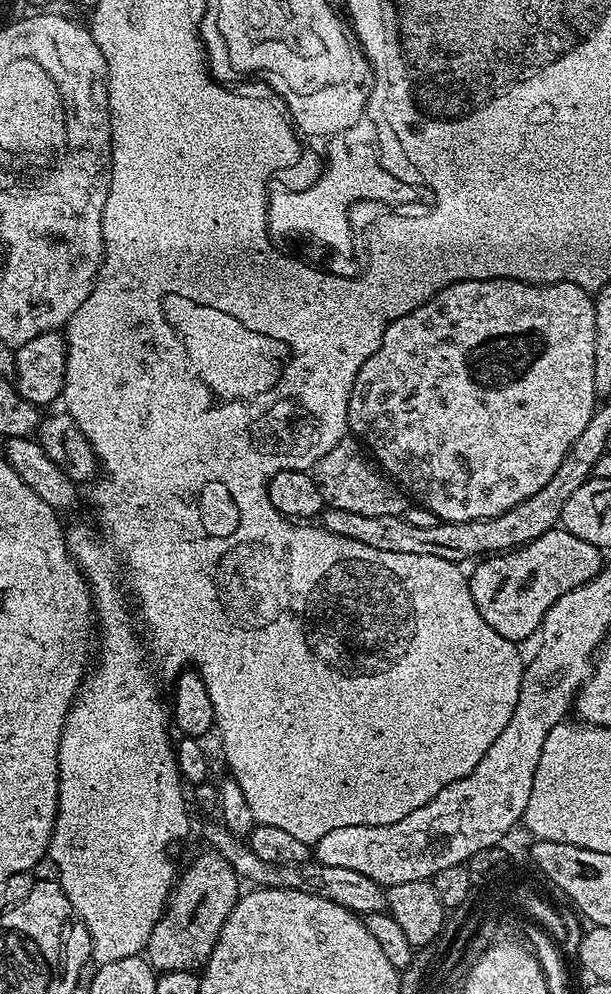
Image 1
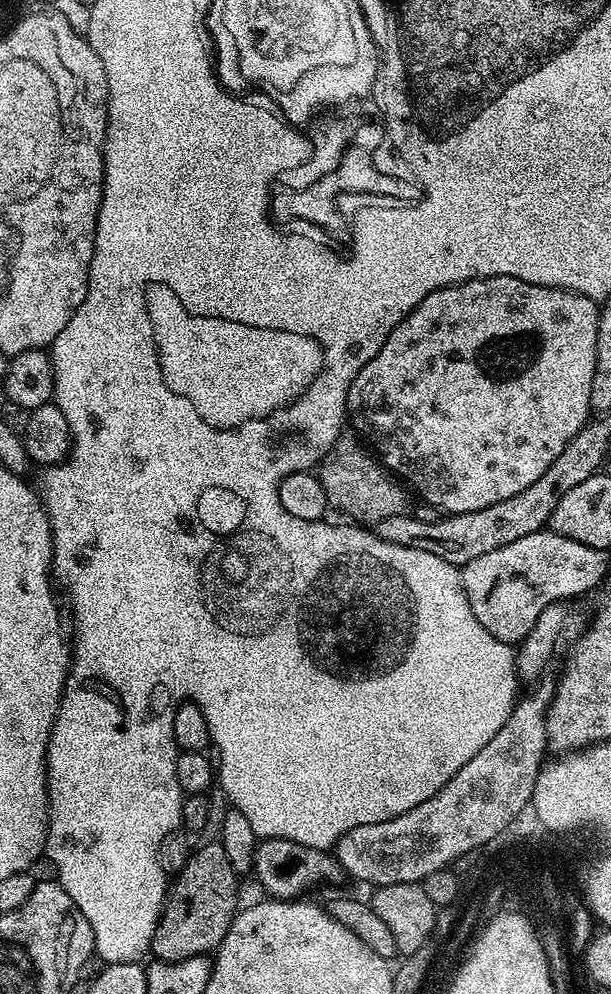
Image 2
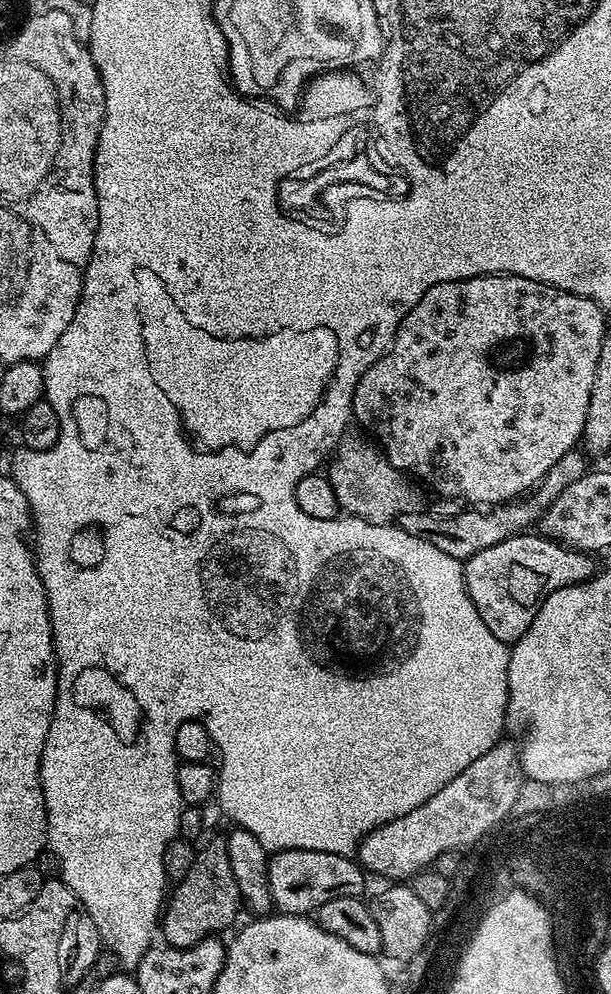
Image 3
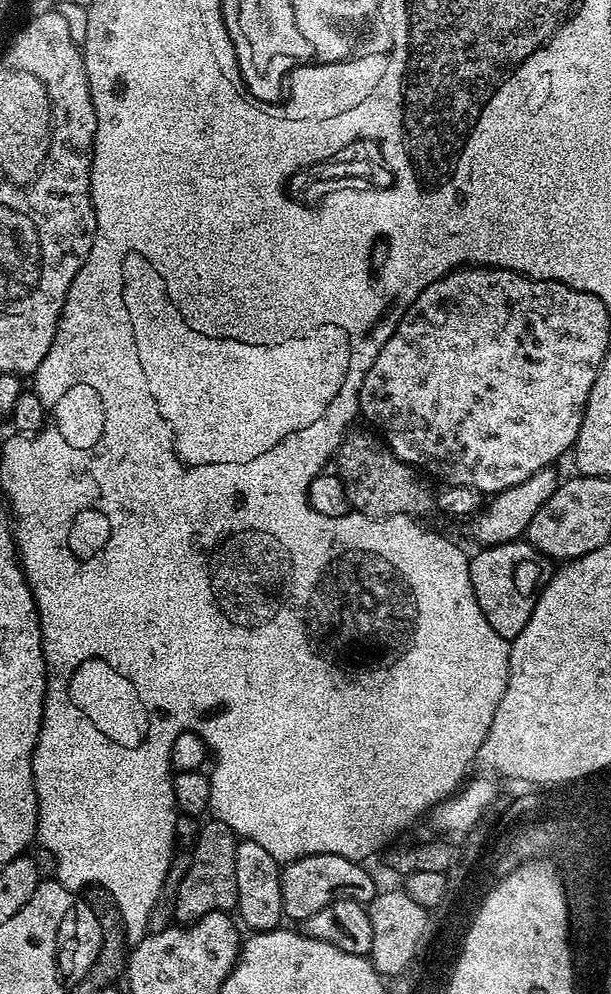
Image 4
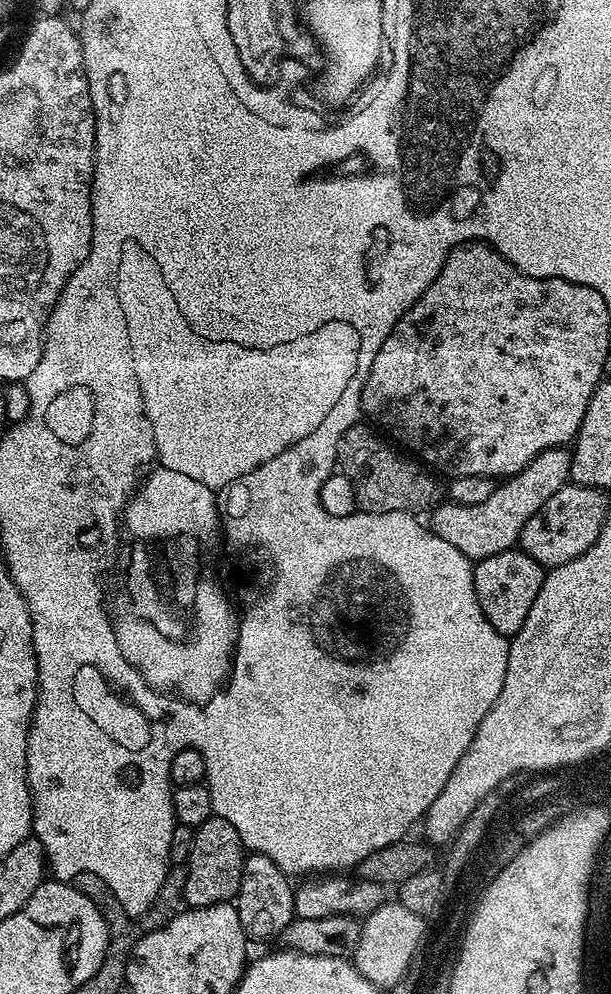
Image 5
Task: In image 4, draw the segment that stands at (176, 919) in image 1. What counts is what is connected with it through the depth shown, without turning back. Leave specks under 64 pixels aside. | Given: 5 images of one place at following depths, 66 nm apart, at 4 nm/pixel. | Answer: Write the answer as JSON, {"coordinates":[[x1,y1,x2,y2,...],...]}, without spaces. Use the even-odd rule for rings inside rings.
{"coordinates":[[208,818,197,827,196,841,190,849,192,861,188,864,188,877,183,877,180,896,175,902,173,917,177,921,196,920,207,912,233,911,238,894,238,858,242,845,234,830,218,818]]}

